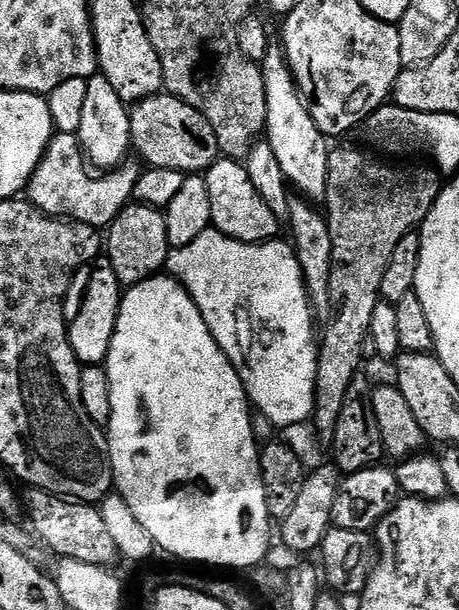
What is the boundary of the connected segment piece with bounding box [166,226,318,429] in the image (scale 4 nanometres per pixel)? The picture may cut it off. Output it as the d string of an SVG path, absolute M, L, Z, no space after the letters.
M209 226L194 242L172 248L168 254L167 275L188 291L198 306L210 334L228 355L240 376L251 407L266 414L277 429L292 428L311 417L316 403L317 339L312 338L314 313L298 266L296 249L287 239L273 238L262 244L247 244Z

